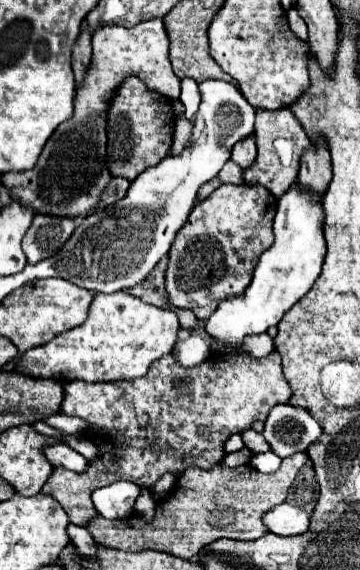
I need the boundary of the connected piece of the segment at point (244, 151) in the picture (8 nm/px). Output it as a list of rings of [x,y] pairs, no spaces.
[[[249,135],[247,139],[239,141],[235,147],[233,147],[233,153],[231,153],[231,161],[235,161],[241,169],[247,169],[253,165],[257,157],[257,147],[255,147],[255,139],[253,135]]]

